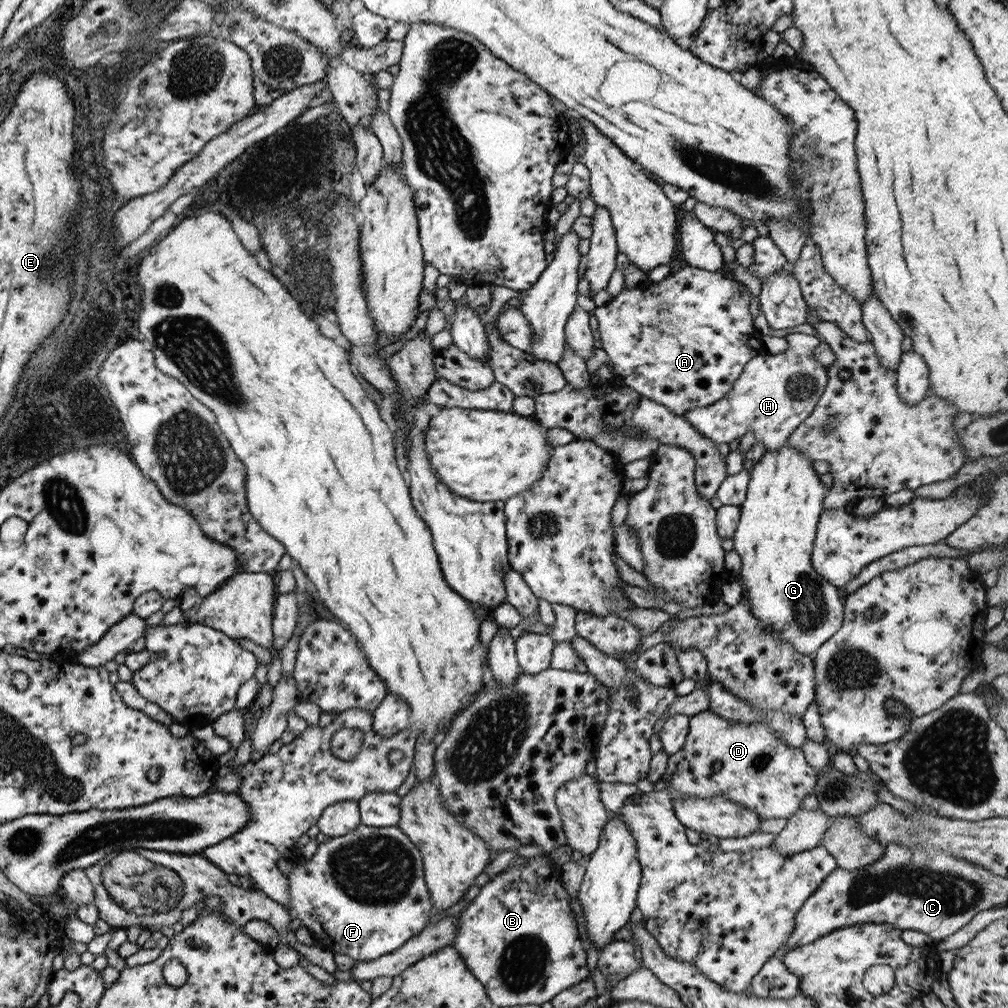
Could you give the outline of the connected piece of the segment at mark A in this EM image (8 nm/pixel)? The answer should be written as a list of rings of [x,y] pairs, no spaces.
[[[685,265],[658,283],[622,287],[605,305],[595,307],[592,321],[597,325],[602,349],[620,383],[682,416],[685,411],[709,406],[723,398],[747,361],[762,353],[762,334],[753,326],[747,309],[749,302],[751,292],[745,285],[738,285],[721,272]]]

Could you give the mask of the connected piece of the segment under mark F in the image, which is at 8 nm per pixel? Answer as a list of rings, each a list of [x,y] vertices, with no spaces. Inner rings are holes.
[[[355,827],[343,836],[319,842],[309,859],[298,859],[295,868],[282,875],[288,882],[288,904],[281,904],[290,919],[298,918],[313,940],[331,954],[346,954],[355,961],[378,959],[399,948],[405,940],[419,934],[433,914],[430,894],[422,869],[422,858],[415,845],[397,827]]]

